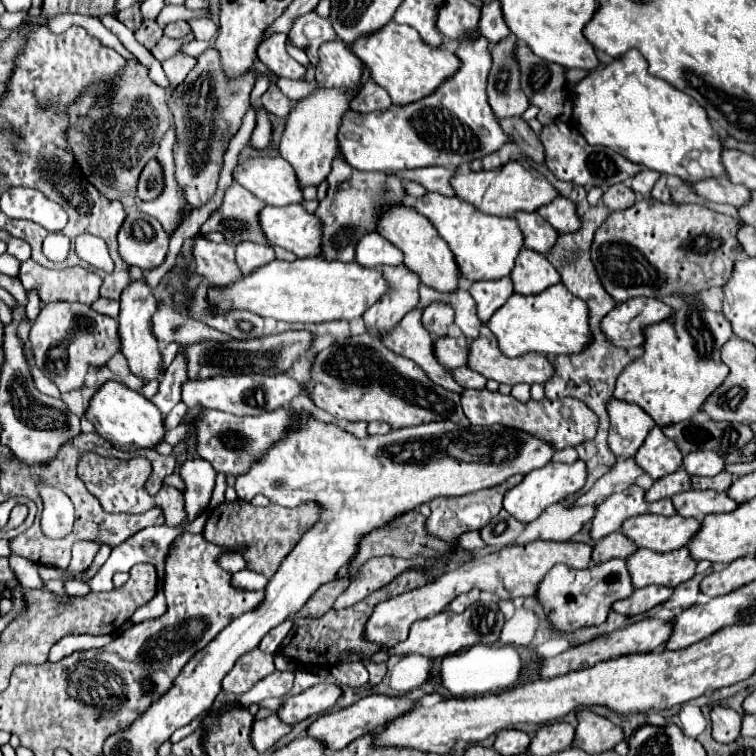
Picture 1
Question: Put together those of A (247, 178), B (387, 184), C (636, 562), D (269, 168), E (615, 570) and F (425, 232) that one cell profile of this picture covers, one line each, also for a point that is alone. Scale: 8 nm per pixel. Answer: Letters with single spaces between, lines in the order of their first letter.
A D
B
C
E
F

